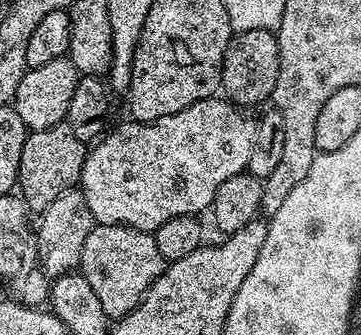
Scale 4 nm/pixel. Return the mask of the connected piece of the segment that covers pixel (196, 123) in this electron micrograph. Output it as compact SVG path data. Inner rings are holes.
M215 95L208 99L200 99L196 103L192 103L192 107L184 107L184 111L176 111L176 115L164 115L164 119L129 123L130 125L122 125L119 129L111 128L87 152L80 182L82 194L88 203L88 211L92 211L95 222L100 225L127 225L145 233L154 233L162 224L168 222L170 219L175 219L177 216L202 215L205 209L207 212L213 206L216 199L216 191L220 191L220 185L227 182L228 179L232 179L234 175L247 172L246 164L248 163L248 159L252 159L258 122L253 116L250 118L246 113L249 112L243 111L239 106L223 99L221 96Z

